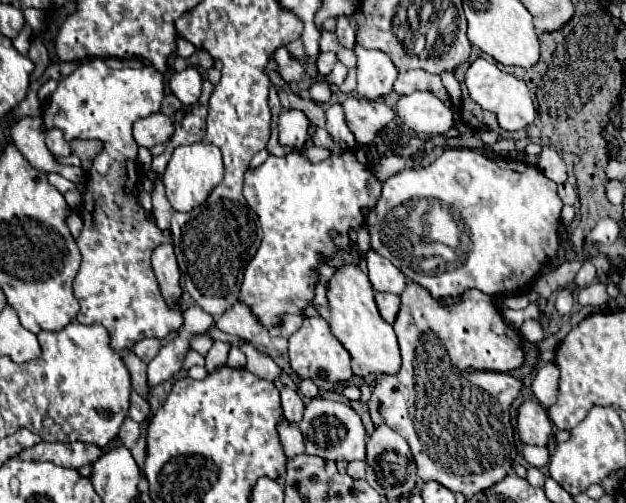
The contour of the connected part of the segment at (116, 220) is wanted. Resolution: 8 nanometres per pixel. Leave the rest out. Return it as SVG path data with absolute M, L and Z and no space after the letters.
M93 59L87 65L79 65L71 75L59 81L59 87L49 97L43 111L45 127L47 129L57 127L59 131L63 131L63 137L67 142L74 139L101 139L105 145L103 153L97 155L93 167L89 169L87 189L83 193L81 219L85 227L81 231L81 237L77 239L83 261L75 275L73 291L81 305L77 313L77 321L83 325L91 325L91 323L103 325L109 333L111 349L115 349L117 353L129 351L135 343L147 337L165 339L171 331L179 331L183 325L183 315L179 311L173 311L161 297L149 259L153 247L157 247L157 243L165 243L169 235L157 229L153 215L143 207L139 207L135 195L137 183L141 181L141 171L137 165L139 145L131 135L131 127L137 119L157 113L163 97L165 97L163 75L155 67L145 65L141 69L109 69L103 59Z

